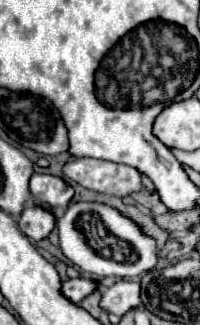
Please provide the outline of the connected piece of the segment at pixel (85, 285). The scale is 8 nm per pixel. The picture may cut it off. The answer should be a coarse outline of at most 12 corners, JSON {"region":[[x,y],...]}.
{"region":[[90,279],[62,281],[62,295],[80,303],[96,289]]}

